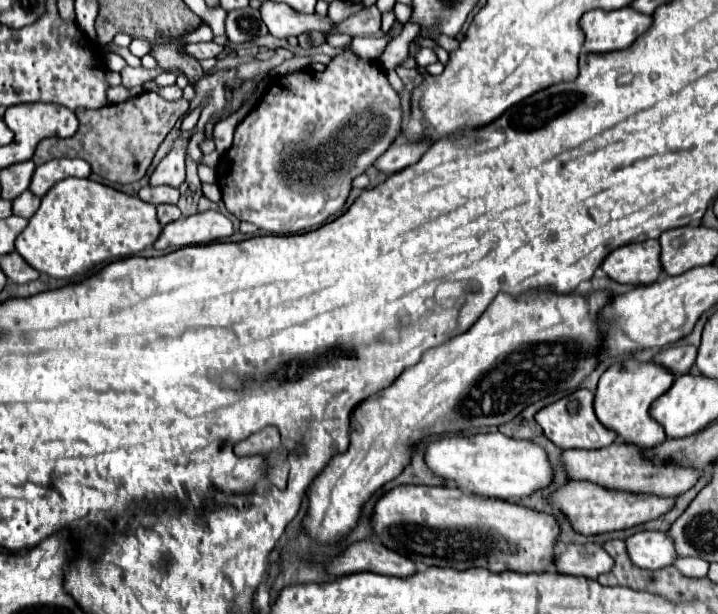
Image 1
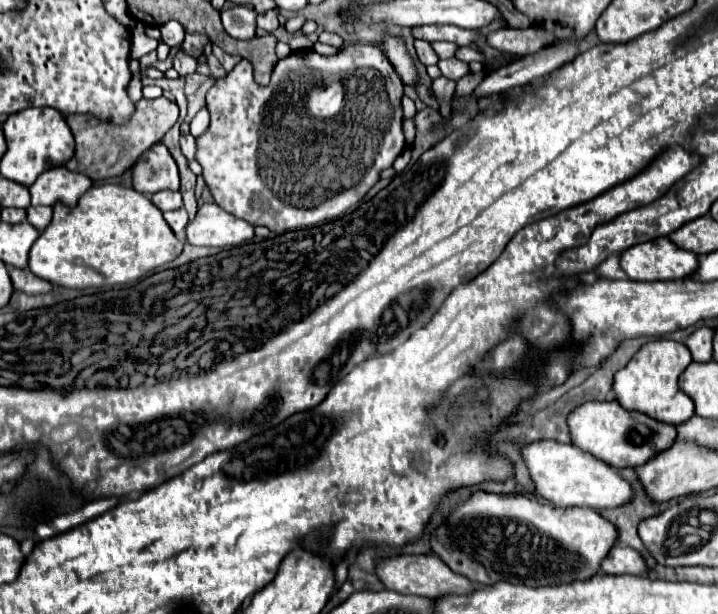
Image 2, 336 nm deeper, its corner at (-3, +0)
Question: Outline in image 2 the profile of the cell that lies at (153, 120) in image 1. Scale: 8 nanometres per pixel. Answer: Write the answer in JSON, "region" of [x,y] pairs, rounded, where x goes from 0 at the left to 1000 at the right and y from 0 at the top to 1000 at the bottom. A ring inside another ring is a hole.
{"region":[[[198,160],[189,169],[189,182],[173,205],[159,205],[156,199],[142,199],[131,192],[128,186],[97,186],[92,189],[92,199],[103,218],[106,228],[106,248],[92,264],[92,274],[100,280],[114,280],[125,293],[145,293],[156,287],[167,287],[178,274],[189,267],[189,261],[214,235],[220,235],[228,218],[245,202],[248,195],[248,173],[245,166],[237,166],[234,160],[217,160],[203,163]]]}

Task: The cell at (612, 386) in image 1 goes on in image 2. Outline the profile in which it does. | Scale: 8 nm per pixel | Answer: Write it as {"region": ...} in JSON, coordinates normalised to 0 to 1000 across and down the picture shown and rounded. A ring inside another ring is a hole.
{"region":[[[939,554],[900,557],[883,577],[883,583],[855,609],[852,635],[858,642],[858,655],[875,671],[894,671],[925,691],[944,694],[955,687],[967,674],[967,655],[953,638],[947,638],[944,612],[955,603],[961,590],[964,590],[961,570],[947,557]]]}

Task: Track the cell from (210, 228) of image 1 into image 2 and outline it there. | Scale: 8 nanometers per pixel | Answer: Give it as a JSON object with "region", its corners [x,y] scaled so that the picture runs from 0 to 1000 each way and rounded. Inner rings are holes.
{"region":[[[284,332],[259,368],[259,388],[267,401],[323,404],[348,394],[354,388],[354,368],[318,349],[304,332]]]}

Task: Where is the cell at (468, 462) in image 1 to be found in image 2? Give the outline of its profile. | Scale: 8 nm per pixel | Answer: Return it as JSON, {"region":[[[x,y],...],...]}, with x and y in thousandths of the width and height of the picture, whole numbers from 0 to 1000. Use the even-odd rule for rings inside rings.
{"region":[[[752,717],[727,726],[727,746],[744,785],[747,805],[769,818],[774,827],[808,824],[808,827],[858,827],[877,814],[880,795],[864,779],[861,765],[811,736],[799,723],[780,723],[774,717]]]}

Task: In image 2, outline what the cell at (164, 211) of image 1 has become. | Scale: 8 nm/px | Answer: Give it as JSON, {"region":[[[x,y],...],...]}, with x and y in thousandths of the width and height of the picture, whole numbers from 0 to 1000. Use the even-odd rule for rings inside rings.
{"region":[[[251,339],[251,342],[240,342],[240,345],[228,345],[228,355],[231,355],[231,362],[237,365],[237,371],[242,375],[245,388],[248,388],[251,394],[259,394],[259,384],[256,384],[256,371],[259,371],[259,365],[262,365],[262,349],[259,349],[259,342]]]}

